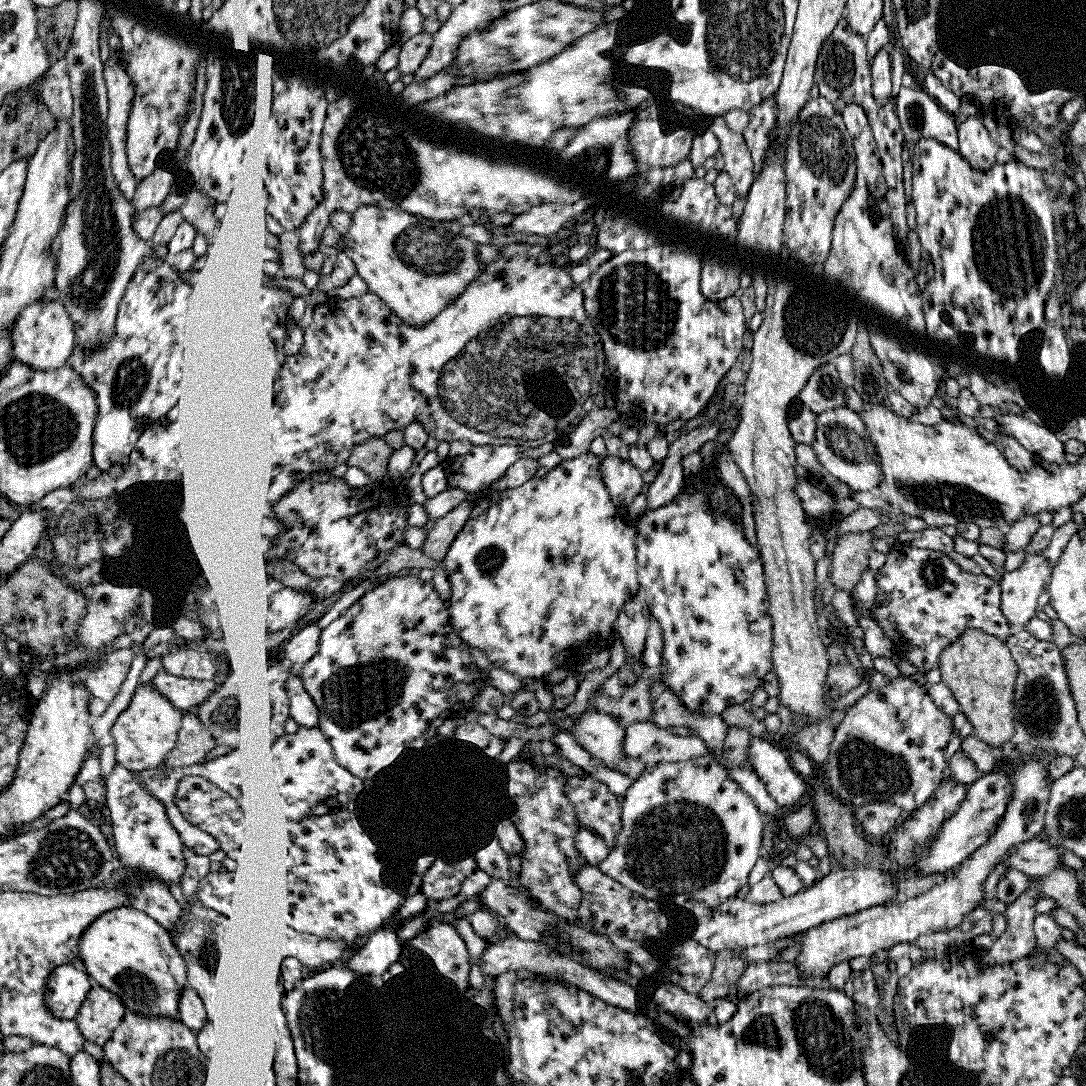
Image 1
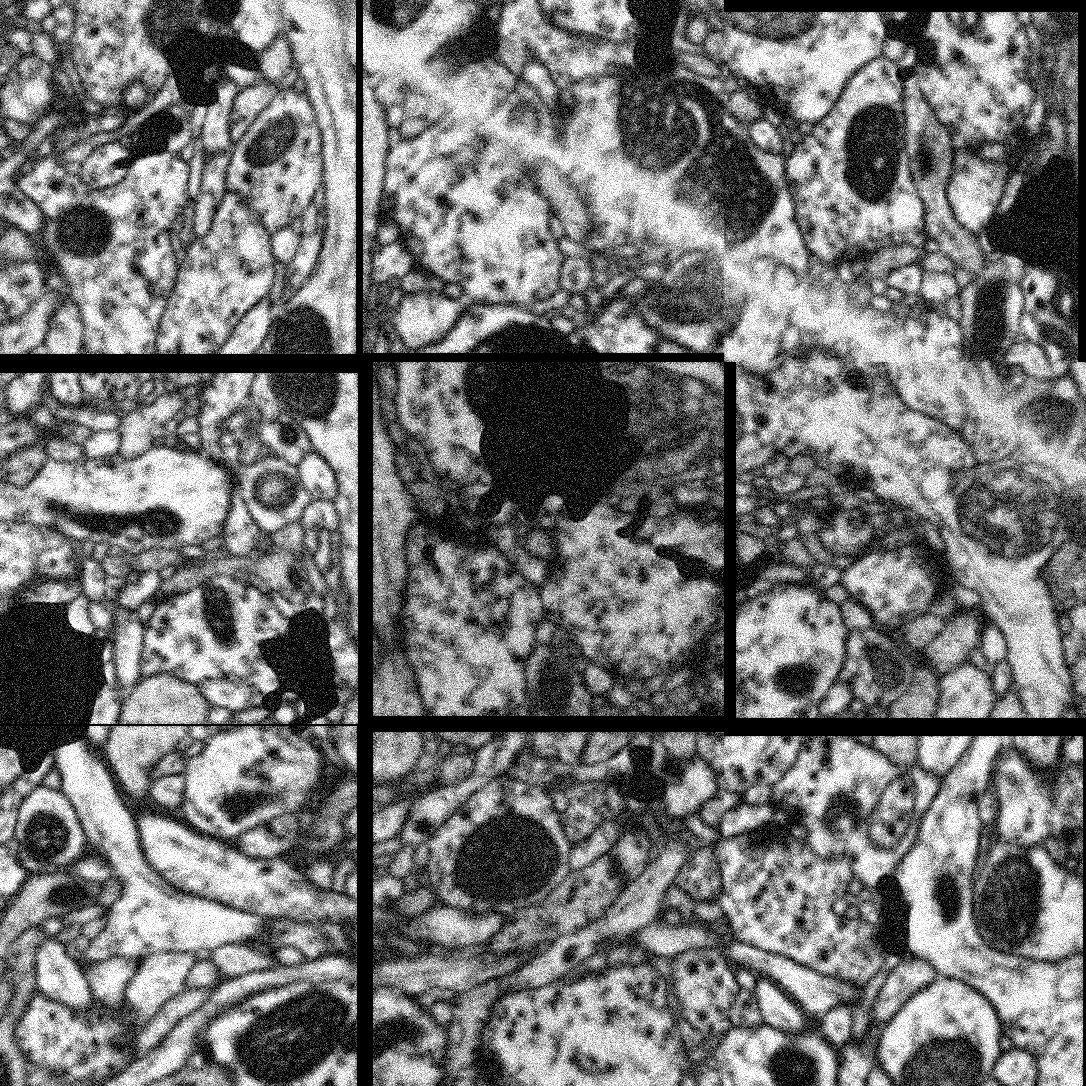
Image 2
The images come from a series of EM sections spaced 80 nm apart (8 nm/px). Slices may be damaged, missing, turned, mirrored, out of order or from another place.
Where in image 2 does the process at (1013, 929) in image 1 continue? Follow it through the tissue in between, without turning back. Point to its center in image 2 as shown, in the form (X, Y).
(109, 980)

